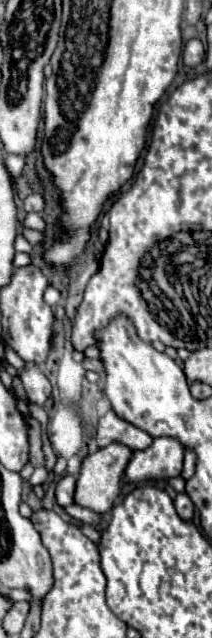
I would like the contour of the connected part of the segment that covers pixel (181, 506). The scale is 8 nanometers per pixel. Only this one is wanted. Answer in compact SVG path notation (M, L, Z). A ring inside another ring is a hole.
M177 494L175 510L177 510L179 518L183 518L183 520L191 520L193 518L193 502L189 500L187 494Z

